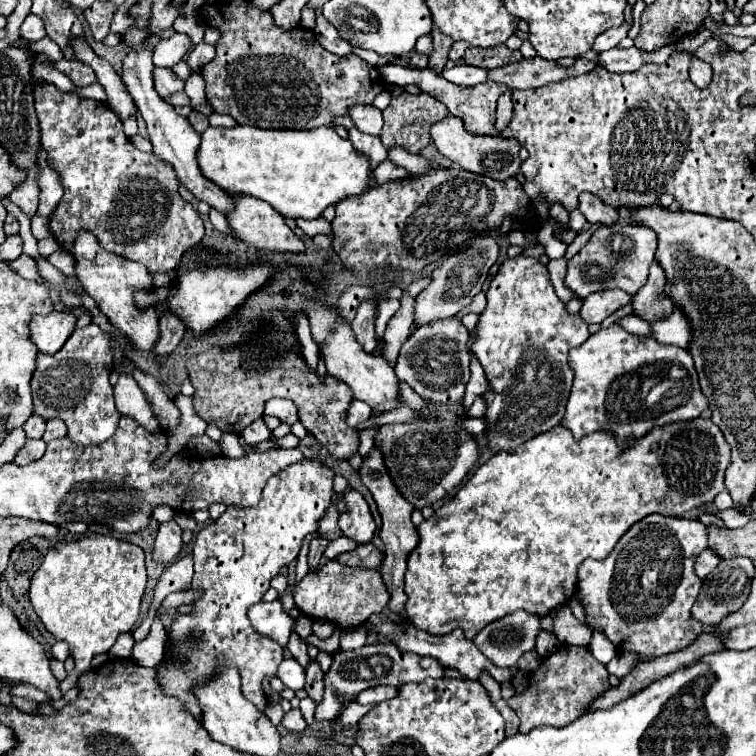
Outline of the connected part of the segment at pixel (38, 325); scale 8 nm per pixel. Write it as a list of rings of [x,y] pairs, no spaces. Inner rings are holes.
[[[53,311],[49,315],[35,315],[29,325],[31,329],[29,333],[39,351],[53,355],[69,339],[69,335],[75,329],[75,323],[77,323],[77,317],[73,313]]]

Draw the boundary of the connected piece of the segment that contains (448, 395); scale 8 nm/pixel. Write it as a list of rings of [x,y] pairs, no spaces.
[[[455,317],[419,327],[401,347],[395,365],[397,377],[409,383],[423,399],[431,399],[437,403],[453,403],[455,399],[461,399],[469,381],[469,353],[465,345],[467,339],[467,327]]]

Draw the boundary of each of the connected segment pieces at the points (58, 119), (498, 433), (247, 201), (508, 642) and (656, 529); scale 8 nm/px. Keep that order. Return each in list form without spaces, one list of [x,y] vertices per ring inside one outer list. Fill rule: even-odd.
[[[43,83],[35,89],[35,109],[43,131],[43,149],[47,151],[49,167],[59,175],[65,189],[63,199],[49,219],[51,235],[59,241],[59,247],[71,253],[75,237],[81,231],[89,231],[97,237],[103,249],[145,265],[151,275],[171,273],[181,255],[203,239],[203,219],[193,205],[179,195],[179,181],[171,163],[155,159],[153,153],[139,151],[125,135],[121,119],[105,103],[83,99],[73,93],[67,95],[57,91],[55,85]],[[113,217],[115,227],[111,229],[109,223]]]
[[[519,255],[515,259],[505,259],[499,273],[493,277],[493,281],[489,285],[487,307],[481,313],[475,331],[477,331],[477,341],[473,345],[473,353],[477,355],[479,363],[483,365],[487,379],[493,387],[491,393],[485,393],[485,399],[487,399],[485,417],[489,421],[487,439],[489,439],[491,451],[493,453],[513,451],[517,445],[525,443],[527,439],[559,425],[559,421],[563,419],[565,403],[567,403],[571,383],[573,383],[573,371],[567,365],[567,353],[569,353],[569,349],[579,347],[589,337],[589,331],[587,331],[587,323],[579,315],[567,313],[565,303],[557,297],[557,293],[551,285],[547,267],[543,267],[537,259],[529,259],[523,255]],[[527,351],[539,351],[535,357],[535,359],[539,359],[539,367],[541,367],[541,363],[549,361],[549,363],[553,363],[553,371],[557,375],[555,377],[517,377],[521,373],[523,365],[529,363]]]
[[[235,197],[235,211],[231,215],[227,215],[229,225],[233,227],[233,231],[237,233],[237,237],[241,237],[247,245],[263,251],[263,253],[301,253],[305,251],[305,243],[285,225],[285,219],[265,201],[259,201],[255,197]]]
[[[515,611],[515,615],[497,619],[481,629],[473,643],[497,667],[515,667],[517,659],[535,647],[535,635],[539,629],[537,615]]]
[[[653,513],[635,523],[605,559],[585,559],[579,567],[577,593],[585,603],[587,625],[601,629],[617,649],[637,651],[641,661],[691,645],[703,633],[701,623],[691,617],[691,607],[703,587],[703,579],[695,573],[695,559],[703,549],[707,549],[707,541],[707,527],[697,519]]]

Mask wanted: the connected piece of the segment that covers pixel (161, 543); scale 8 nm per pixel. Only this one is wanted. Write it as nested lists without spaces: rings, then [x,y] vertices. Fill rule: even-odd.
[[[167,521],[167,523],[159,523],[159,533],[155,539],[155,547],[153,547],[153,559],[169,563],[177,557],[177,553],[181,551],[181,527],[175,521]]]

